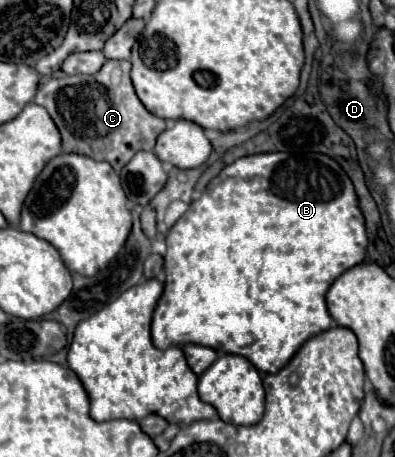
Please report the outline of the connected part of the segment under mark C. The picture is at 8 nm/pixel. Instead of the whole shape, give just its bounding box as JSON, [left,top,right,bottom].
[34,60,166,172]

